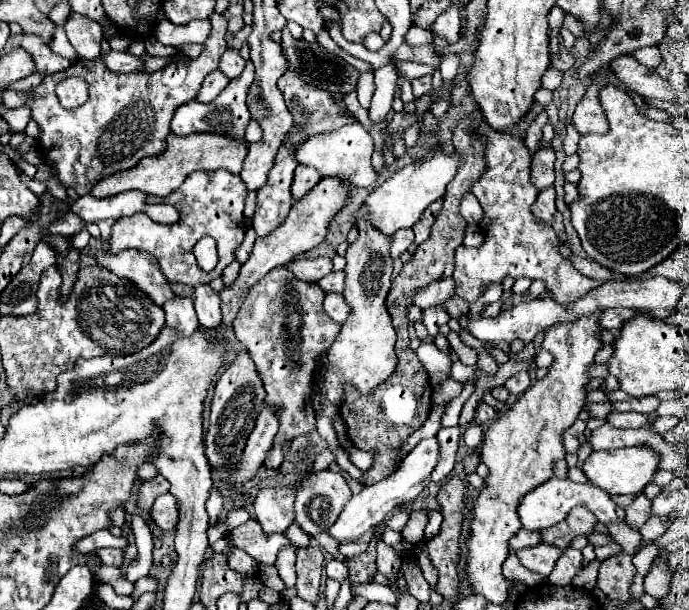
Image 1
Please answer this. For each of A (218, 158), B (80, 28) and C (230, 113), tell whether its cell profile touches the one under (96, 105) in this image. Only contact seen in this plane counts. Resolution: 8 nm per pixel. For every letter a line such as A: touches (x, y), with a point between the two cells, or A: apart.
A: touches (134, 165)
B: touches (89, 58)
C: touches (175, 112)

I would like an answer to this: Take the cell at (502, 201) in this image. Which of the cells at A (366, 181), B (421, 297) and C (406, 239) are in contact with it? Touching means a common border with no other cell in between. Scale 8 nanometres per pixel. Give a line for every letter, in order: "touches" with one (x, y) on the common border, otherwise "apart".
A: apart
B: touches (456, 284)
C: apart

